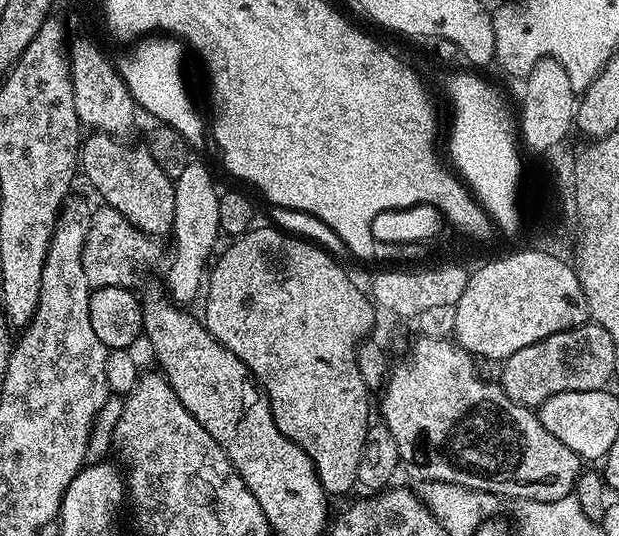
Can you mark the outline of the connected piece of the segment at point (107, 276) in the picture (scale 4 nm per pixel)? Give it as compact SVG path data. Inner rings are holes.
M104 205L92 208L93 216L87 231L86 244L83 245L82 263L84 276L87 277L90 288L128 287L136 288L137 278L148 267L157 263L161 255L161 247L154 236L143 233L123 213Z

